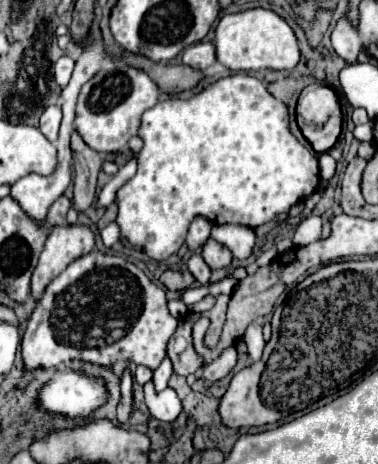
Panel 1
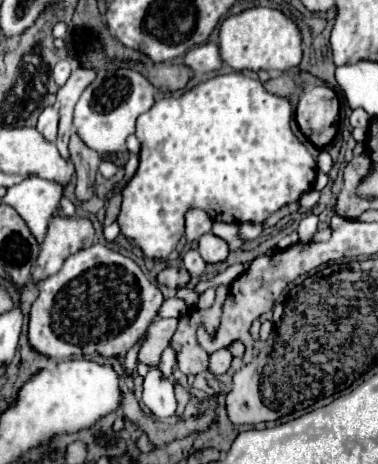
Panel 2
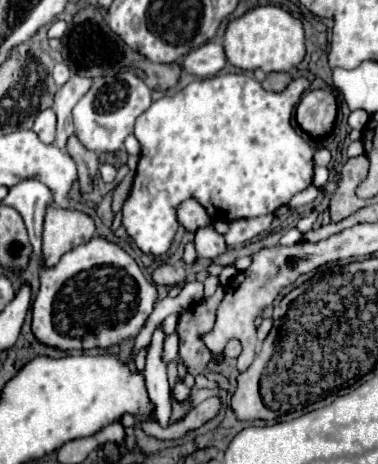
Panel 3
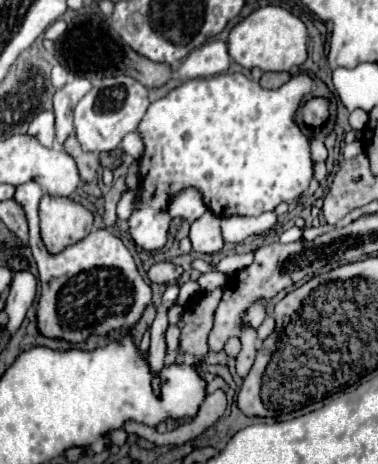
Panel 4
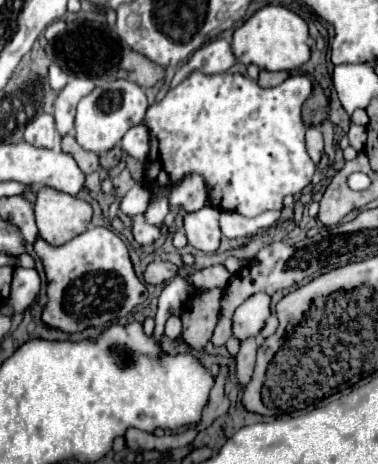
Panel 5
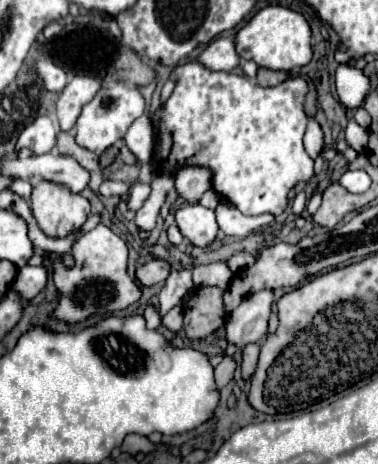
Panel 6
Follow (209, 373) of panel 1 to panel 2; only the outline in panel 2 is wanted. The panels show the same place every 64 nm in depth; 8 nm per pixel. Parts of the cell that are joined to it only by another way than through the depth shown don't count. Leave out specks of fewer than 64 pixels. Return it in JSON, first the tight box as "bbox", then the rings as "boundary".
{"bbox":[210,348,232,374],"boundary":[[[226,348],[218,350],[210,356],[210,370],[214,374],[224,374],[230,368],[230,362],[232,362],[232,354]]]}

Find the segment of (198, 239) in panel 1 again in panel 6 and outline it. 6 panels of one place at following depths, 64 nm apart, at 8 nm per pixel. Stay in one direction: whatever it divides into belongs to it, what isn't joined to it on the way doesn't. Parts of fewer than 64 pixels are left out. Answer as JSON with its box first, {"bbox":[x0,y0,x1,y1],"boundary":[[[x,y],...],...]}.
{"bbox":[176,166,212,202],"boundary":[[[182,166],[176,172],[176,190],[186,202],[198,202],[208,188],[212,188],[210,168]]]}

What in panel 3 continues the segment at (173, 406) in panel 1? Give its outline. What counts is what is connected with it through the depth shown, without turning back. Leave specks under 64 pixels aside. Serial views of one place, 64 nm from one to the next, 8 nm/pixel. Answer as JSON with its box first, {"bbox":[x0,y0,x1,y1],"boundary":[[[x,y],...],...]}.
{"bbox":[144,326,172,428],"boundary":[[[156,326],[154,334],[152,334],[152,342],[148,346],[148,356],[146,356],[146,368],[144,368],[144,376],[146,376],[146,388],[148,388],[148,396],[156,406],[156,422],[166,428],[168,426],[168,418],[170,418],[170,410],[172,410],[172,400],[170,400],[170,384],[168,384],[168,376],[166,376],[166,362],[162,358],[162,344],[164,344],[164,332],[162,326]]]}

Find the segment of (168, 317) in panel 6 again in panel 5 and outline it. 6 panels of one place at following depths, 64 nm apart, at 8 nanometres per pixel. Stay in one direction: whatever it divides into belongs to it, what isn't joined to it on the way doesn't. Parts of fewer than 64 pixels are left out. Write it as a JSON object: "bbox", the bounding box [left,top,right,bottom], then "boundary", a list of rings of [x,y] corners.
{"bbox":[166,316,182,338],"boundary":[[[170,316],[168,322],[166,322],[166,336],[168,338],[178,338],[182,334],[182,322],[180,322],[180,316]]]}

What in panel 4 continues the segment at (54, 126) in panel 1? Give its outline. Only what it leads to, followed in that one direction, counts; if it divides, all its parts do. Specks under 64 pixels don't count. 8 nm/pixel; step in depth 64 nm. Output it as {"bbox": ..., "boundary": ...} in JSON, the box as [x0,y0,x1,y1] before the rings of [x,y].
{"bbox":[28,112,54,146],"boundary":[[[40,112],[32,124],[28,126],[28,136],[36,138],[42,146],[54,146],[54,114],[52,112]]]}

